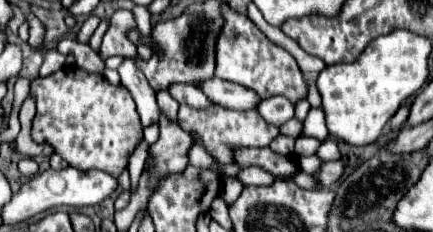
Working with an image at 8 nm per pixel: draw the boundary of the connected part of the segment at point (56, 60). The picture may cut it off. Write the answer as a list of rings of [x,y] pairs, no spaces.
[[[44,55],[44,63],[40,67],[40,77],[62,69],[64,67],[64,59],[66,59],[64,55]]]

